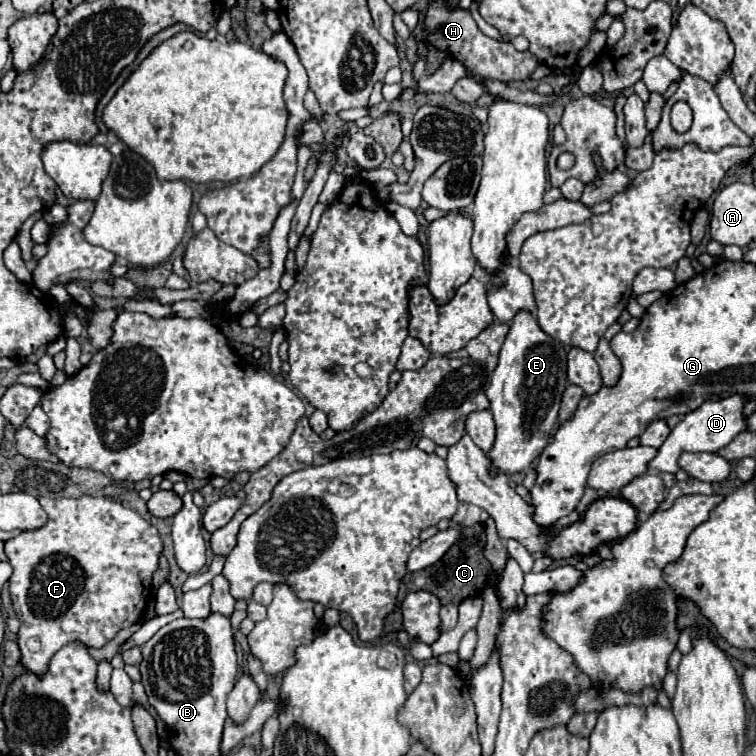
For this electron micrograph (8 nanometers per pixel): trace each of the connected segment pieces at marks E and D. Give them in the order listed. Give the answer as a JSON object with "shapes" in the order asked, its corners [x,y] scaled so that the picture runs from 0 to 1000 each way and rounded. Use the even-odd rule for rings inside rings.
{"shapes":[[[[685,413],[664,455],[651,508],[643,516],[656,558],[656,585],[646,598],[651,627],[685,627],[698,622],[725,587],[725,574],[738,556],[741,526],[749,511],[749,460],[735,455],[701,413]]],[[[979,521],[958,526],[952,532],[939,532],[939,529],[931,532],[923,542],[907,548],[897,558],[897,563],[886,571],[881,585],[870,593],[870,601],[857,611],[857,619],[868,619],[870,624],[894,627],[899,622],[897,606],[902,598],[947,598],[958,593],[987,563],[987,556],[981,550],[981,537],[984,537],[984,526]]]]}

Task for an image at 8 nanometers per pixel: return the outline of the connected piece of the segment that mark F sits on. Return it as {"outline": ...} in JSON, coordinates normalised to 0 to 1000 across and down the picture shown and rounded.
{"outline":[[[53,659],[53,667],[63,680],[63,690],[50,701],[29,704],[5,717],[5,730],[19,751],[11,772],[16,799],[26,820],[24,854],[29,862],[29,881],[48,894],[58,894],[66,870],[82,854],[103,847],[114,854],[135,857],[161,831],[180,825],[193,804],[201,759],[209,751],[209,735],[214,730],[209,701],[183,677],[146,659]]]}

